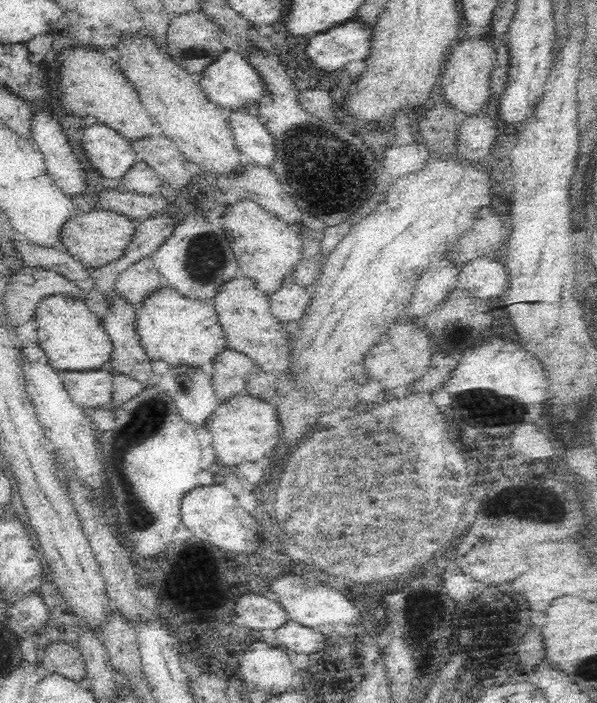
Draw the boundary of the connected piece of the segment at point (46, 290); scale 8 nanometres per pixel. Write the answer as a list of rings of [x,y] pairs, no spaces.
[[[22,266],[22,272],[10,277],[3,305],[12,326],[20,326],[34,318],[37,304],[54,295],[68,295],[86,299],[86,291],[66,277],[42,268]]]

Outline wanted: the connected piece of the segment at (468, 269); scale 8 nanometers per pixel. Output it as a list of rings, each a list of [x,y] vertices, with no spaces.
[[[472,257],[462,264],[458,286],[473,297],[489,299],[502,297],[509,283],[509,276],[503,260],[494,261],[488,258]]]

